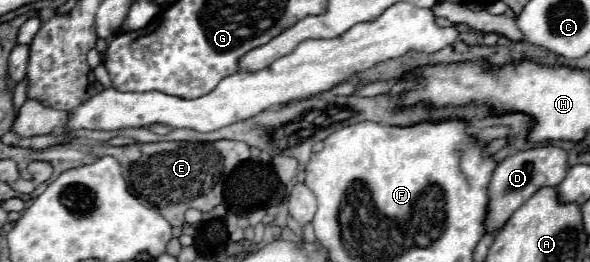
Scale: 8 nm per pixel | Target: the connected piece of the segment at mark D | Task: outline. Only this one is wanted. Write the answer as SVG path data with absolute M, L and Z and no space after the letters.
M543 145L535 149L517 151L509 155L507 159L503 159L493 171L493 177L489 183L489 211L487 211L485 229L487 231L501 229L505 221L515 213L515 209L519 209L537 189L547 187L547 185L557 187L565 179L567 171L569 171L567 151L555 145Z

